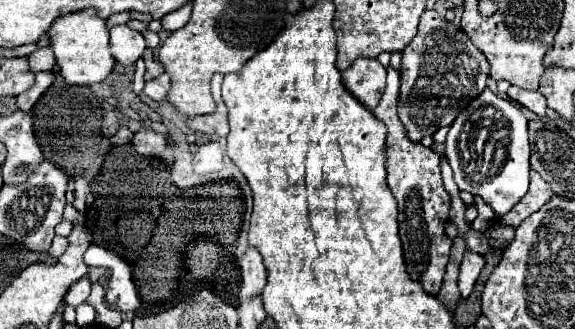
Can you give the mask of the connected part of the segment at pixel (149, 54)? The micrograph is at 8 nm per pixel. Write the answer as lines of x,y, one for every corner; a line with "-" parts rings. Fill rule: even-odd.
147,48
147,50
145,50
145,56
143,56
143,60
145,60
145,66
147,66
145,78
159,76
159,74
163,72
163,66
161,66
157,60
153,60
153,50
151,50
151,48

